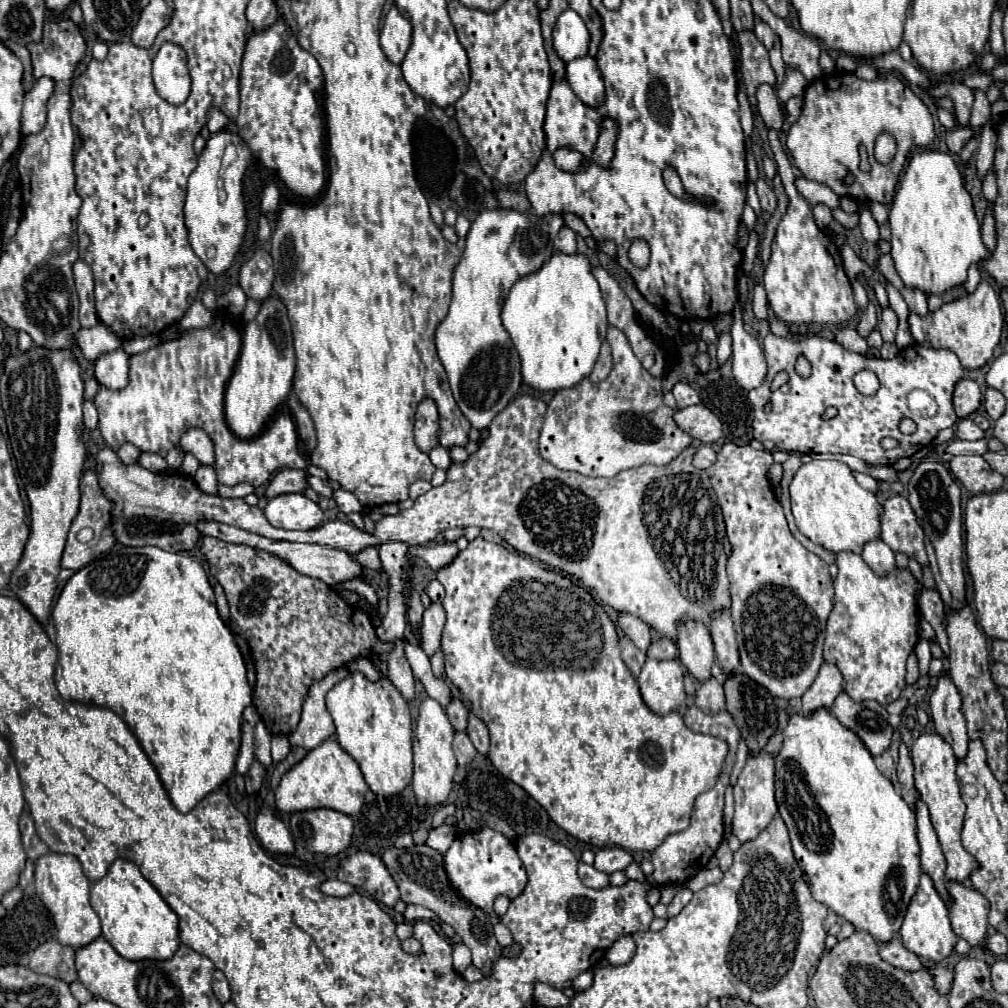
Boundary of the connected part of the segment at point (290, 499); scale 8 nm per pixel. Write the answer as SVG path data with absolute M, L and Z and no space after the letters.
M281 494L269 500L265 516L281 530L313 530L323 522L323 510L305 494Z

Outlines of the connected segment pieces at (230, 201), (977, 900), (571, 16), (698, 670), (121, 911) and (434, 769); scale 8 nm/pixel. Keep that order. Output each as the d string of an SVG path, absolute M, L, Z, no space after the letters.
M219 130L207 140L207 146L199 156L199 164L189 176L185 200L185 226L189 232L189 244L213 274L221 274L231 266L245 236L247 220L241 180L249 158L251 150L237 134Z
M949 882L947 890L953 904L949 906L949 918L953 932L967 940L973 948L985 948L987 938L987 914L989 902L983 894L967 888L959 882Z
M567 8L553 26L553 48L563 62L581 58L589 48L589 32L577 12Z
M689 620L679 626L677 636L677 648L679 648L679 660L687 668L687 672L697 680L709 680L711 678L711 666L715 660L713 642L709 636L709 630L703 622Z
M117 858L111 864L109 872L93 884L91 906L97 912L97 916L101 918L103 938L127 960L169 960L181 944L179 942L179 918L177 918L177 914L161 898L161 894L155 890L155 886L143 878L139 868L125 858Z
M431 698L423 700L419 706L419 720L415 728L415 738L413 738L413 794L417 798L419 810L425 810L429 806L443 804L449 798L449 792L453 788L453 776L457 770L457 760L453 756L453 726L449 724L449 718L443 710L443 706Z

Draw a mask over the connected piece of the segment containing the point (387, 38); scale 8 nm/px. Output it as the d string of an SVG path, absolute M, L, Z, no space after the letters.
M395 6L385 16L383 28L379 32L379 40L381 40L381 48L385 56L389 58L389 62L401 64L411 44L411 24L407 18L399 14Z

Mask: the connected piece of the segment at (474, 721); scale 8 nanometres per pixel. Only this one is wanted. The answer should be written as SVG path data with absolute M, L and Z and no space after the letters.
M469 712L469 718L467 718L467 734L469 734L469 738L471 738L471 742L473 742L473 746L477 748L477 752L479 754L487 754L489 752L489 730L487 730L487 726L485 726L485 722L481 720L481 718L477 718L475 714L471 714Z

